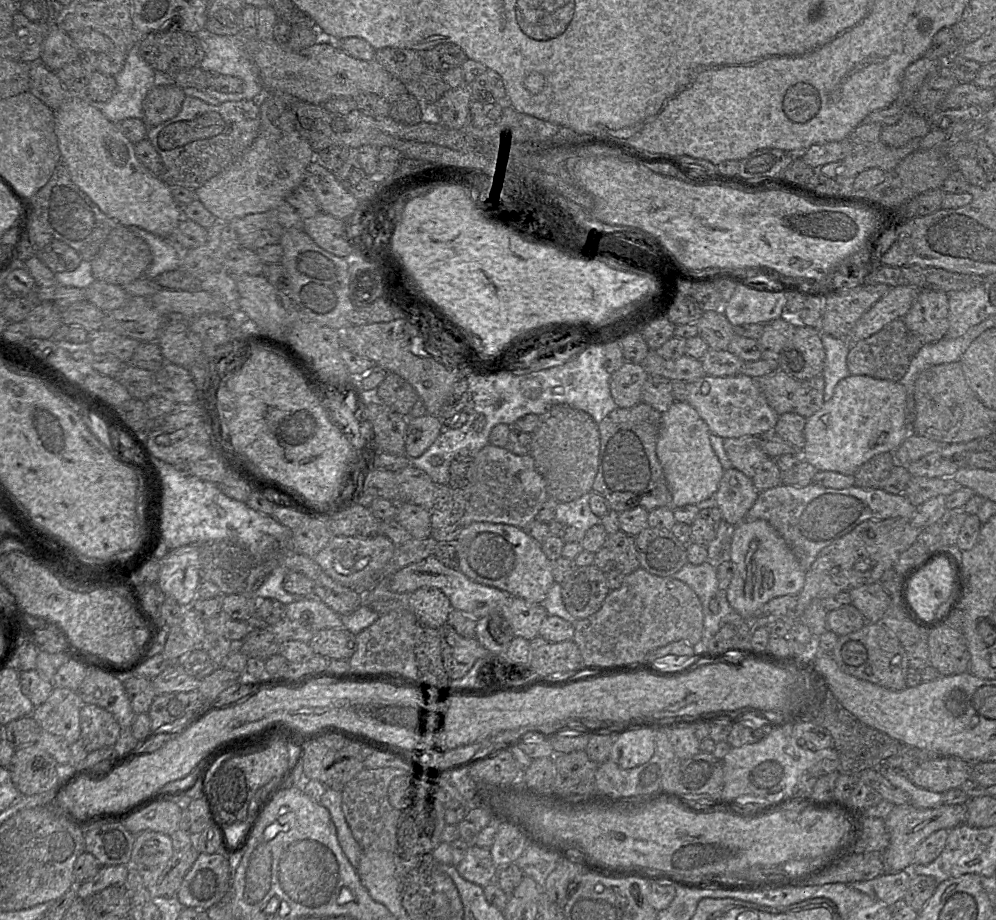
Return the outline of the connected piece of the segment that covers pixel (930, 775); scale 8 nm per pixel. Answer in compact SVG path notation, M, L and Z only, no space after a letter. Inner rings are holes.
M939 757L921 762L909 775L918 787L944 794L970 779L972 764L955 757Z

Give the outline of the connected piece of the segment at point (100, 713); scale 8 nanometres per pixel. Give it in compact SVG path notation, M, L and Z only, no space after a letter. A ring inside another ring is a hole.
M83 704L80 709L81 737L87 752L113 747L121 727L114 716L95 704Z

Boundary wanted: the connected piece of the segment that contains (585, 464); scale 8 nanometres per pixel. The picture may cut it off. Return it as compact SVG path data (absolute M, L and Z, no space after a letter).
M555 404L539 415L539 422L531 433L530 454L535 467L544 480L548 496L559 502L570 502L593 491L593 484L599 466L600 432L599 424L587 412L568 404Z

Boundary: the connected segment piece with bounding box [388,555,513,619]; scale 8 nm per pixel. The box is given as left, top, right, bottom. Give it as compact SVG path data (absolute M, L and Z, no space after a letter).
M434 555L410 564L388 578L388 588L397 595L409 595L424 587L440 590L449 599L452 609L459 610L475 619L481 619L491 613L500 613L507 599L513 597L505 591L471 580L459 569L445 566Z

